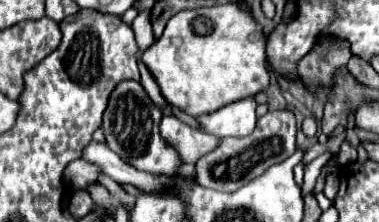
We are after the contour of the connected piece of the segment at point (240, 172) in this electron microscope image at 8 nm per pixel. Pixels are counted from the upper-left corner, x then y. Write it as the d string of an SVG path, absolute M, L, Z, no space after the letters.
M268 111L264 117L258 119L254 133L248 137L236 139L226 137L220 145L196 161L194 179L198 185L216 189L216 191L236 191L250 183L254 177L260 177L268 167L282 163L292 155L296 149L296 119L292 111Z

